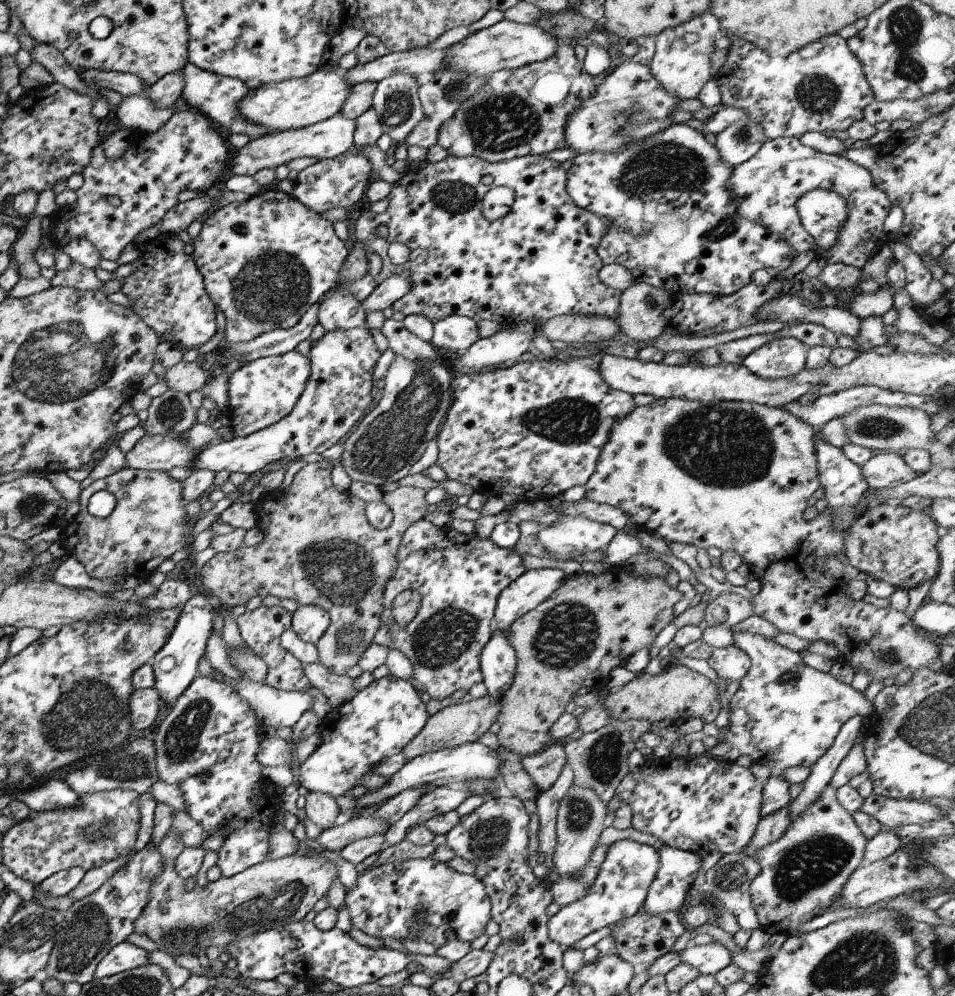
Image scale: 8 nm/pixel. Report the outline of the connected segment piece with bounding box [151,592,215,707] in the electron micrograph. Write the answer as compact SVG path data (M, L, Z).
M195 592L182 606L172 631L165 644L152 656L151 668L154 674L153 688L163 705L171 707L179 695L187 688L192 678L197 676L197 660L204 654L204 648L211 628L211 613L215 612L209 598Z

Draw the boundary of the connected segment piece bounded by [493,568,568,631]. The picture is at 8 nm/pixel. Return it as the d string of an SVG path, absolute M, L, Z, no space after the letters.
M559 568L525 570L497 595L493 629L507 630L518 616L551 596L567 577Z

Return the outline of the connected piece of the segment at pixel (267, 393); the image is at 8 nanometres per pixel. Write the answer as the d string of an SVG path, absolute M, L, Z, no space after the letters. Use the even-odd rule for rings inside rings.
M295 350L243 363L237 370L231 372L226 382L228 403L223 412L231 422L228 429L233 436L249 436L289 415L303 392L309 373L309 359Z

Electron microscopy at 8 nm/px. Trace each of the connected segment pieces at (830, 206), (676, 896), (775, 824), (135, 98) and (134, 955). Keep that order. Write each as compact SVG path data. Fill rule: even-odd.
M815 189L800 196L795 208L801 226L825 252L837 240L839 227L844 223L844 199L831 191Z
M662 844L658 849L658 869L648 886L643 909L651 914L682 911L680 904L697 876L701 861L698 854Z
M789 804L771 814L766 814L759 819L755 832L747 845L758 849L774 840L777 840L786 831L792 821L788 815Z
M145 94L122 97L115 110L115 118L124 128L138 129L143 133L155 132L181 106L155 108Z
M123 941L116 944L99 962L94 970L94 979L101 980L123 971L145 966L149 953Z

